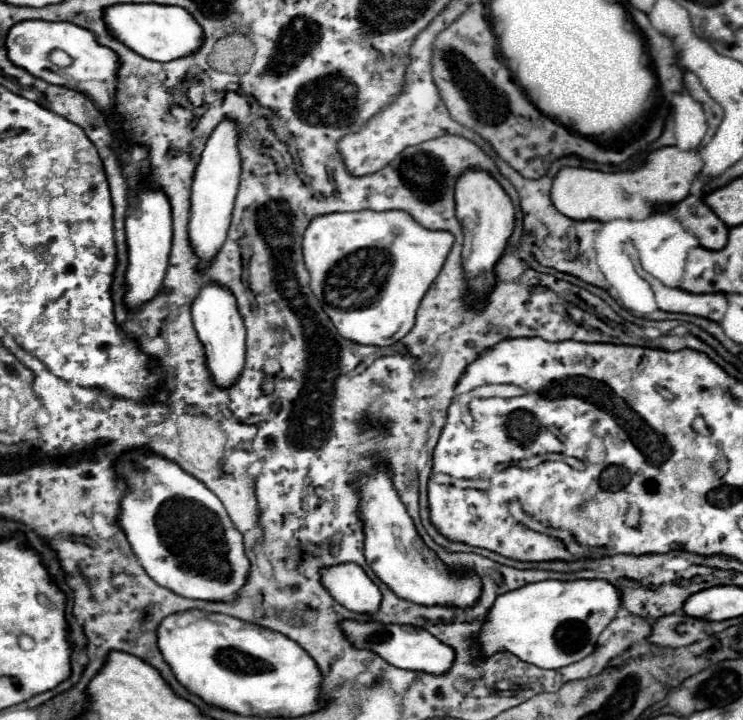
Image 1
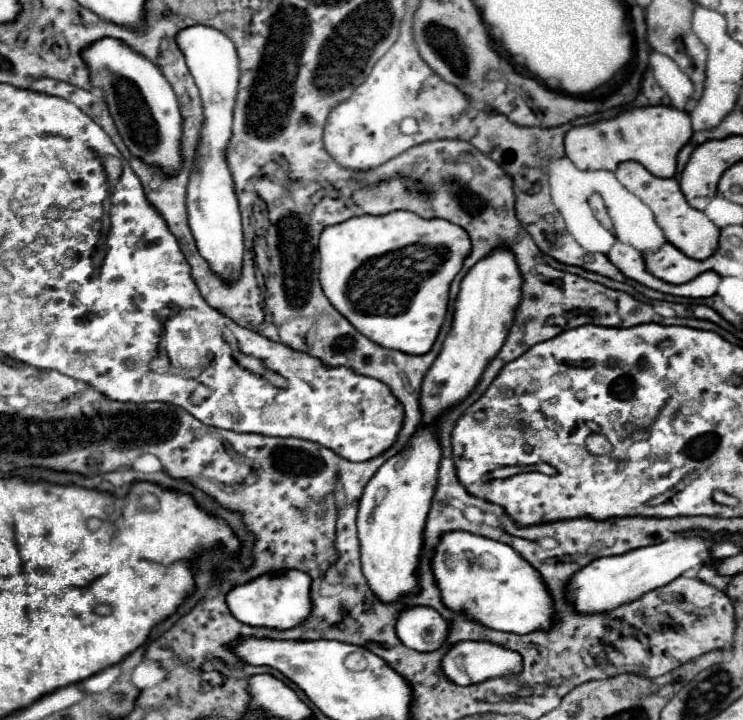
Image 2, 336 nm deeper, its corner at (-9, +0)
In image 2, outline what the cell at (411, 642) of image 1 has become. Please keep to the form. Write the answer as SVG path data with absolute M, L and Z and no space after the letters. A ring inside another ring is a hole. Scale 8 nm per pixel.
M458 642L444 656L442 670L452 682L460 686L470 686L470 684L478 684L478 682L498 678L498 676L518 674L522 670L522 656L518 652L512 652L492 642Z

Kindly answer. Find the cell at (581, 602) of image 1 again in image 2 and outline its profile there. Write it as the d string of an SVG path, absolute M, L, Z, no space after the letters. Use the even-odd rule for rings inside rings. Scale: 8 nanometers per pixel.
M700 536L674 538L654 546L626 552L622 556L598 558L574 574L568 584L568 600L576 604L578 612L610 612L616 606L638 600L644 592L656 590L672 582L680 574L706 564L710 558L710 544Z

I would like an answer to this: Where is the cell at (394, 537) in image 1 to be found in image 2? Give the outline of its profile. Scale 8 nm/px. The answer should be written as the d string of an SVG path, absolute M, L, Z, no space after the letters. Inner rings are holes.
M470 532L444 534L436 550L436 556L432 560L432 570L440 586L444 604L454 612L468 614L468 618L492 630L502 630L502 632L512 632L512 634L530 634L538 630L548 632L554 624L554 602L540 572L508 544L490 540L484 536L476 536Z

